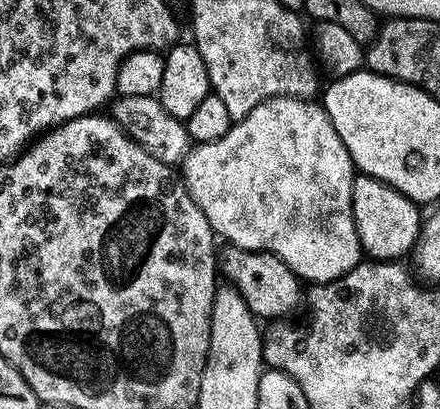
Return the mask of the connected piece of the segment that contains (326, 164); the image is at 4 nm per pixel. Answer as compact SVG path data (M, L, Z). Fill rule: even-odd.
M274 95L257 105L253 113L232 122L221 141L194 144L181 164L184 185L220 240L250 251L267 251L285 261L308 284L333 281L361 261L351 204L356 174L325 109L318 102L288 95Z

